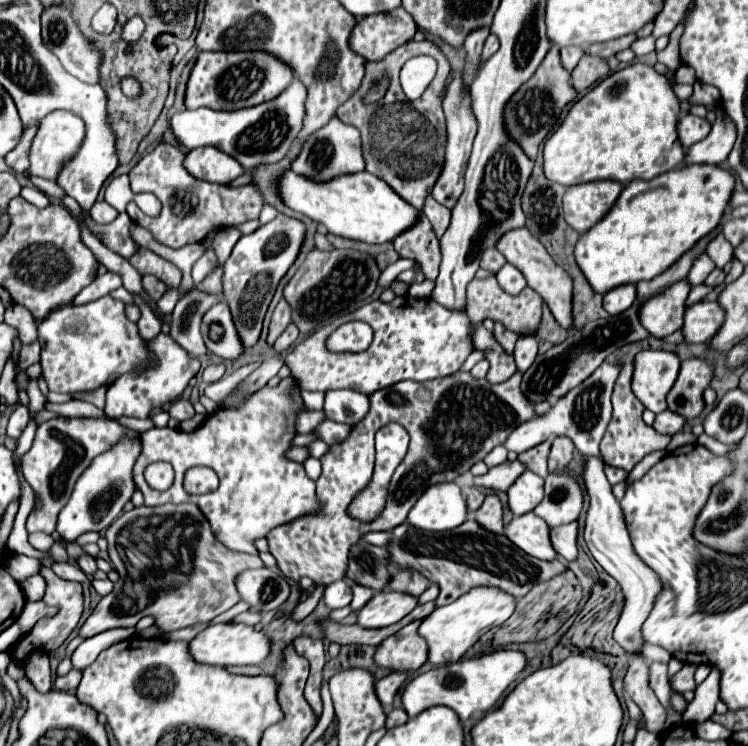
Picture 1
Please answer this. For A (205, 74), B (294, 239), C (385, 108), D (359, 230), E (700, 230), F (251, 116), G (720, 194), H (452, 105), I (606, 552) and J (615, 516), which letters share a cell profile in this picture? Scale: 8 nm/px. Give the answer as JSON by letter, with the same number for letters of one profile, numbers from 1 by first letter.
{"A":1,"B":2,"C":3,"D":4,"E":5,"F":6,"G":5,"H":7,"I":8,"J":8}

